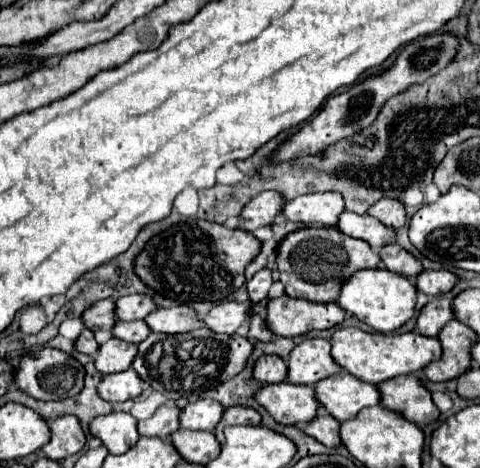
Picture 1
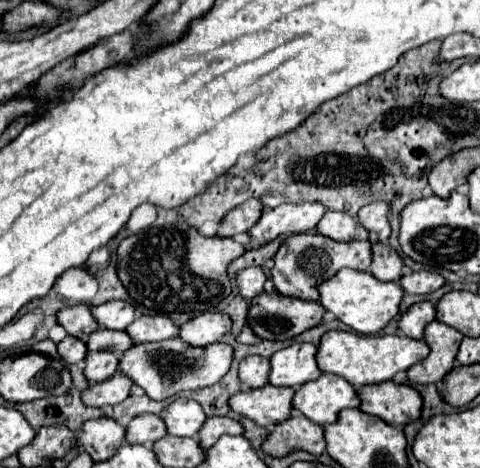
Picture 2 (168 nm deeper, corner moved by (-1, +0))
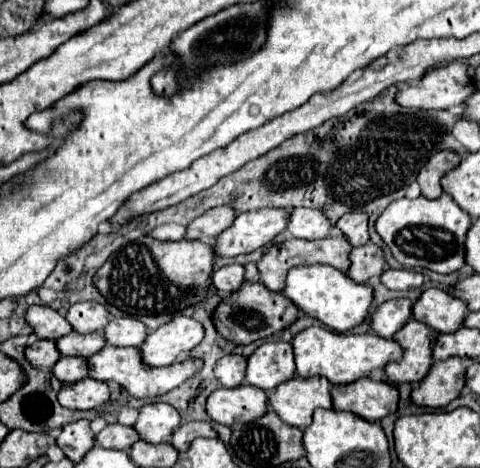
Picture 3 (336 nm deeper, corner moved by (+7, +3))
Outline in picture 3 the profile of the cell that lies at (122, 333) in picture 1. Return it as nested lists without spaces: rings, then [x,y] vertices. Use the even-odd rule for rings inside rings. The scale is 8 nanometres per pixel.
[[[72,332],[68,336],[62,336],[56,346],[60,348],[62,356],[92,356],[96,352],[100,352],[100,348],[104,348],[104,336],[100,334],[78,334]]]

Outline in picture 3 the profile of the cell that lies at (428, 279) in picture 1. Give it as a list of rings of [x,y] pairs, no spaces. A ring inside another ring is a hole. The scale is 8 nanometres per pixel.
[[[388,268],[382,274],[382,284],[390,290],[412,290],[412,288],[422,288],[424,276],[422,272],[416,270],[392,270]]]

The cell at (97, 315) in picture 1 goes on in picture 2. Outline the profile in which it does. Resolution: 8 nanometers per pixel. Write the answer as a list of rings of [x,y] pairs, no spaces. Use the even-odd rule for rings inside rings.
[[[74,305],[74,307],[64,307],[56,313],[58,325],[66,329],[68,335],[76,339],[88,337],[92,331],[96,331],[96,321],[90,317],[90,305]]]

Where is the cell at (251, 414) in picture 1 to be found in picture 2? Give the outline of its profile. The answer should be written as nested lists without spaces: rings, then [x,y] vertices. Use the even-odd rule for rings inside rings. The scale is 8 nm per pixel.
[[[210,417],[204,421],[202,429],[198,431],[200,437],[200,447],[206,451],[220,435],[240,435],[244,429],[240,423],[228,419],[228,417]]]

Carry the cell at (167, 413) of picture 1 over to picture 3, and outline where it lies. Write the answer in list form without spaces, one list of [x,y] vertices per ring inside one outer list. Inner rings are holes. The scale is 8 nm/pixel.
[[[108,424],[98,436],[96,442],[102,448],[114,448],[114,450],[128,450],[134,442],[140,440],[140,434],[136,432],[134,426],[124,426],[124,424]]]

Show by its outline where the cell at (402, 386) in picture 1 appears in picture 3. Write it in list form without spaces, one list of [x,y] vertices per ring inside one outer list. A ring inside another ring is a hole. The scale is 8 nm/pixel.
[[[360,378],[352,384],[332,388],[334,408],[348,410],[364,420],[382,420],[398,410],[400,394],[392,384]]]

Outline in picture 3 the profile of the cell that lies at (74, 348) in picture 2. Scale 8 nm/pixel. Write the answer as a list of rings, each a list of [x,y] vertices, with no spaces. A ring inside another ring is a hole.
[[[40,340],[40,342],[34,342],[26,348],[26,358],[38,366],[38,368],[46,368],[50,370],[56,360],[60,360],[60,350],[56,348],[56,342],[52,340]]]

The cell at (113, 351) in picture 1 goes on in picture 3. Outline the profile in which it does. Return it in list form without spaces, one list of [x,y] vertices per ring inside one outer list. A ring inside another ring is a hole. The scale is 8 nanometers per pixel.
[[[64,356],[52,368],[54,376],[64,384],[74,384],[88,376],[88,360],[82,356]]]

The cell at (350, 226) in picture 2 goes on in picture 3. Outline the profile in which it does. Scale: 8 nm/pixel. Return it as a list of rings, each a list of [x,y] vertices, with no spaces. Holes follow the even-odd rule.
[[[294,208],[290,212],[288,232],[295,238],[304,240],[316,240],[326,238],[332,234],[334,226],[330,224],[328,216],[324,212],[318,212],[316,208]]]

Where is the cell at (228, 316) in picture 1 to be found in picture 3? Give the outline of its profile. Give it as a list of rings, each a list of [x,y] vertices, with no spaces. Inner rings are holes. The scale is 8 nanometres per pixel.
[[[174,316],[168,324],[160,326],[140,346],[142,360],[148,366],[168,366],[186,358],[204,338],[204,326],[188,316]]]

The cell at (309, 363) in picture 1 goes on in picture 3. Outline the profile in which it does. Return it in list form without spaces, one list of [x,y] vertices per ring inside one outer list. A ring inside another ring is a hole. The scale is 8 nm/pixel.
[[[264,342],[248,358],[246,382],[268,392],[270,388],[276,388],[276,384],[294,378],[294,368],[296,364],[290,342]]]

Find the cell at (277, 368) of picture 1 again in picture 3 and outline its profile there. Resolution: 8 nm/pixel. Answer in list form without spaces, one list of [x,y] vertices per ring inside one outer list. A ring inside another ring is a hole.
[[[226,354],[224,358],[218,360],[214,374],[222,382],[224,388],[236,388],[244,382],[244,364],[248,364],[248,360],[244,356]]]

